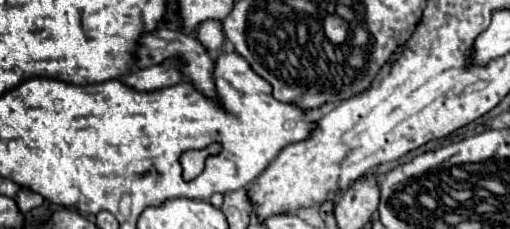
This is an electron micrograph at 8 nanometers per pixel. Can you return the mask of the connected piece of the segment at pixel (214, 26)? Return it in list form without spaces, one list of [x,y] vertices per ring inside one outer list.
[[[207,20],[199,24],[199,42],[209,50],[209,52],[217,52],[223,44],[223,26],[217,20]]]

